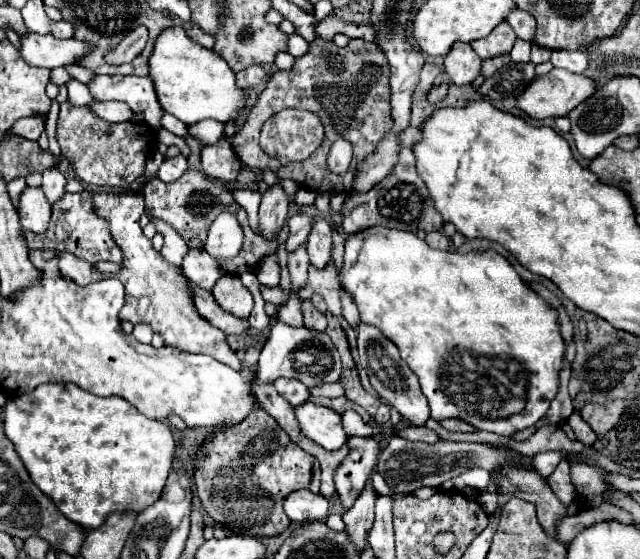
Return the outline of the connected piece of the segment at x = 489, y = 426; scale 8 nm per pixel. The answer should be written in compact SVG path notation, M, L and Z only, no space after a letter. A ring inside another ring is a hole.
M372 226L348 236L344 248L344 264L338 272L342 290L354 298L362 322L376 326L398 346L402 360L406 360L406 364L420 378L422 392L430 402L432 420L442 422L446 418L460 418L476 430L488 430L510 438L510 434L534 426L546 414L550 400L558 390L558 370L562 366L564 340L558 330L556 312L516 274L504 256L494 250L470 250L464 254L450 250L444 252L430 248L414 232L390 230L384 226ZM496 322L500 322L500 354L508 354L518 362L524 362L524 370L528 370L526 406L520 414L512 414L512 418L480 418L480 412L484 412L486 404L482 392L492 396L496 382L486 386L472 384L460 358L470 350L480 356L496 356Z

